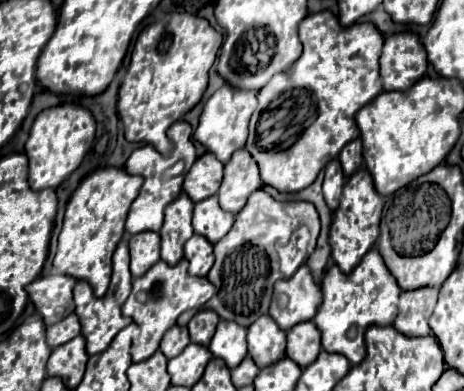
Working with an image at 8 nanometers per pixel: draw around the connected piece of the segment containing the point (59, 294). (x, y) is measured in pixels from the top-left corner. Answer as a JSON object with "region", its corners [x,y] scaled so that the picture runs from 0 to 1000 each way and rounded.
{"region":[[[119,701],[119,706],[84,706],[75,721],[58,731],[63,762],[71,767],[80,798],[93,808],[97,829],[123,829],[131,813],[149,808],[162,793],[157,772],[157,731],[162,711]]]}

